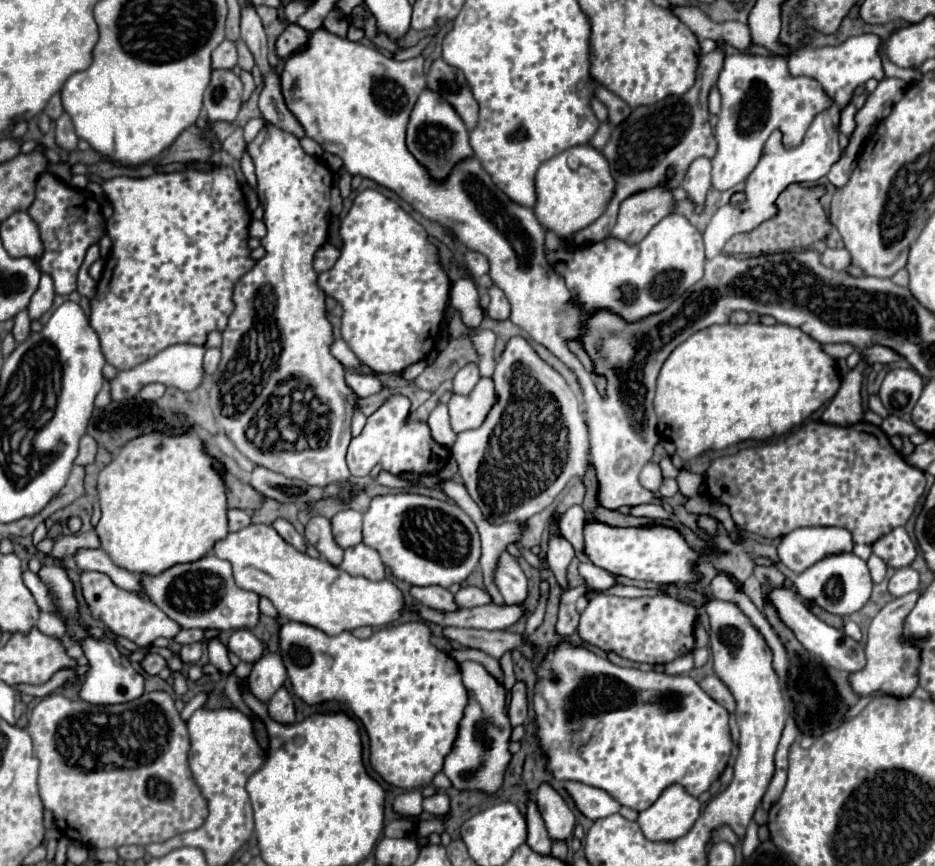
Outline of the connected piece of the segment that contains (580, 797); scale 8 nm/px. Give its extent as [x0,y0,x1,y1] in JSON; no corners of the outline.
[564,782,620,820]

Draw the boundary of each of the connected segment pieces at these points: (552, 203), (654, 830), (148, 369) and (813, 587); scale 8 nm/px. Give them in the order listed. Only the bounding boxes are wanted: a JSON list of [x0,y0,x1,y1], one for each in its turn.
[[536,144,612,238],[638,784,702,842],[108,344,206,400],[784,552,872,616]]

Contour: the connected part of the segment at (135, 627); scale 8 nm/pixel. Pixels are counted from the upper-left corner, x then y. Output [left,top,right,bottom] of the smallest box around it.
[80,572,180,646]

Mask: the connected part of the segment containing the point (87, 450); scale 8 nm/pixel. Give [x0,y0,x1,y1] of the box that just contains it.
[74,434,98,466]

